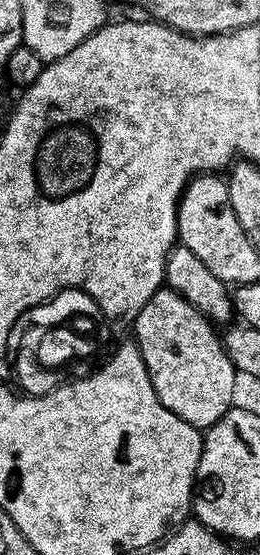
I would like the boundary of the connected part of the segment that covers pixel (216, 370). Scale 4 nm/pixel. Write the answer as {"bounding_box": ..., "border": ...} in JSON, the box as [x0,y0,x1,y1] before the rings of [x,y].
{"bounding_box":[133,289,236,429],"border":[[[170,289],[153,293],[153,297],[145,301],[145,309],[137,313],[133,330],[134,342],[141,349],[143,369],[149,373],[159,403],[165,405],[169,413],[191,427],[206,429],[231,410],[236,402],[235,366],[225,353],[220,332],[211,320],[189,305],[185,297]]]}

